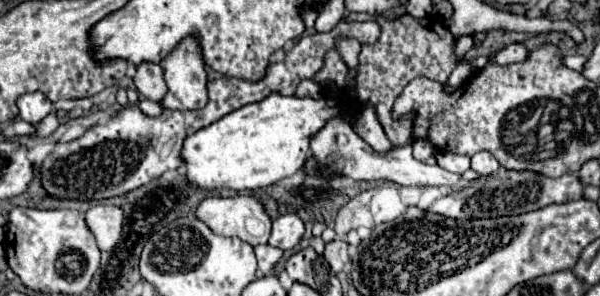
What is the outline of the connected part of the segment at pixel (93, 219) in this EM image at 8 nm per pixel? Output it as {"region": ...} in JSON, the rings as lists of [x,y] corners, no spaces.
{"region":[[[95,205],[85,213],[85,223],[93,233],[97,247],[101,251],[109,251],[121,237],[123,215],[115,205]]]}

